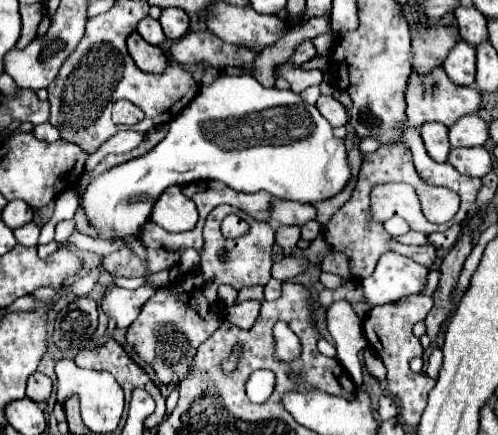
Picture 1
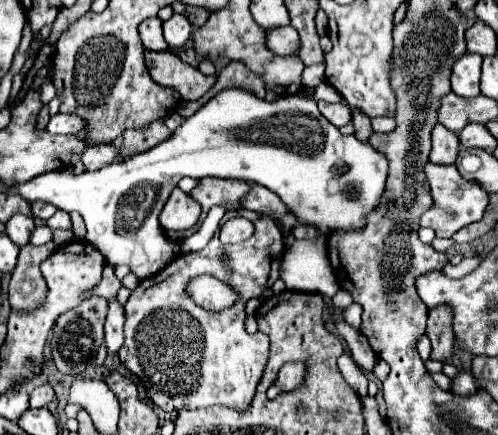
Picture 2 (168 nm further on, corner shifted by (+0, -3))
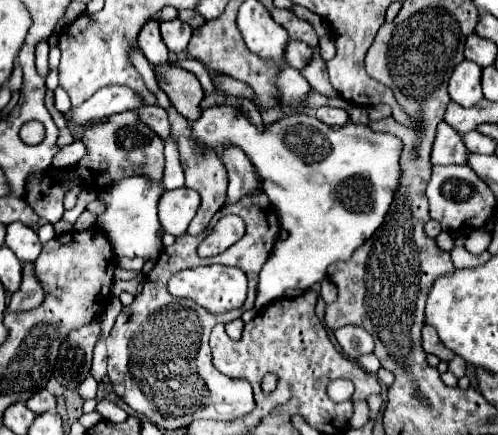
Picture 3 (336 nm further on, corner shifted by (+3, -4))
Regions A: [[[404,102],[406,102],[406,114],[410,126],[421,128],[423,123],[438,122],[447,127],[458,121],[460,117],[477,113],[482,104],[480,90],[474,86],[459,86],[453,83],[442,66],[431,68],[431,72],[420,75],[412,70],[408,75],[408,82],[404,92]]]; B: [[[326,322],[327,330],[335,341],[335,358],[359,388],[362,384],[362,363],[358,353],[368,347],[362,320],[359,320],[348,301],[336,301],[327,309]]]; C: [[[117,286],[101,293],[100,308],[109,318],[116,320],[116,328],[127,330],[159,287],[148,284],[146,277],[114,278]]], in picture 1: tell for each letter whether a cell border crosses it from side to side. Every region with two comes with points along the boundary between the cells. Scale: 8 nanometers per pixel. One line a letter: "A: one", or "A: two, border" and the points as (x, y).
A: one
B: one
C: two, border (147, 284), (145, 283), (133, 289), (117, 286)

